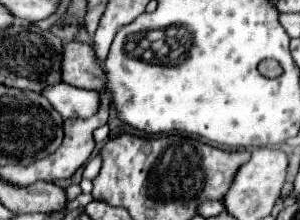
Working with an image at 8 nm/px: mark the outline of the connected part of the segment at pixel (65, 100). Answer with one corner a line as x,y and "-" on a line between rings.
65,82
51,84
41,90
41,94
51,102
51,106
63,116
63,118
75,118
75,116
93,116
97,112
97,92
73,88

